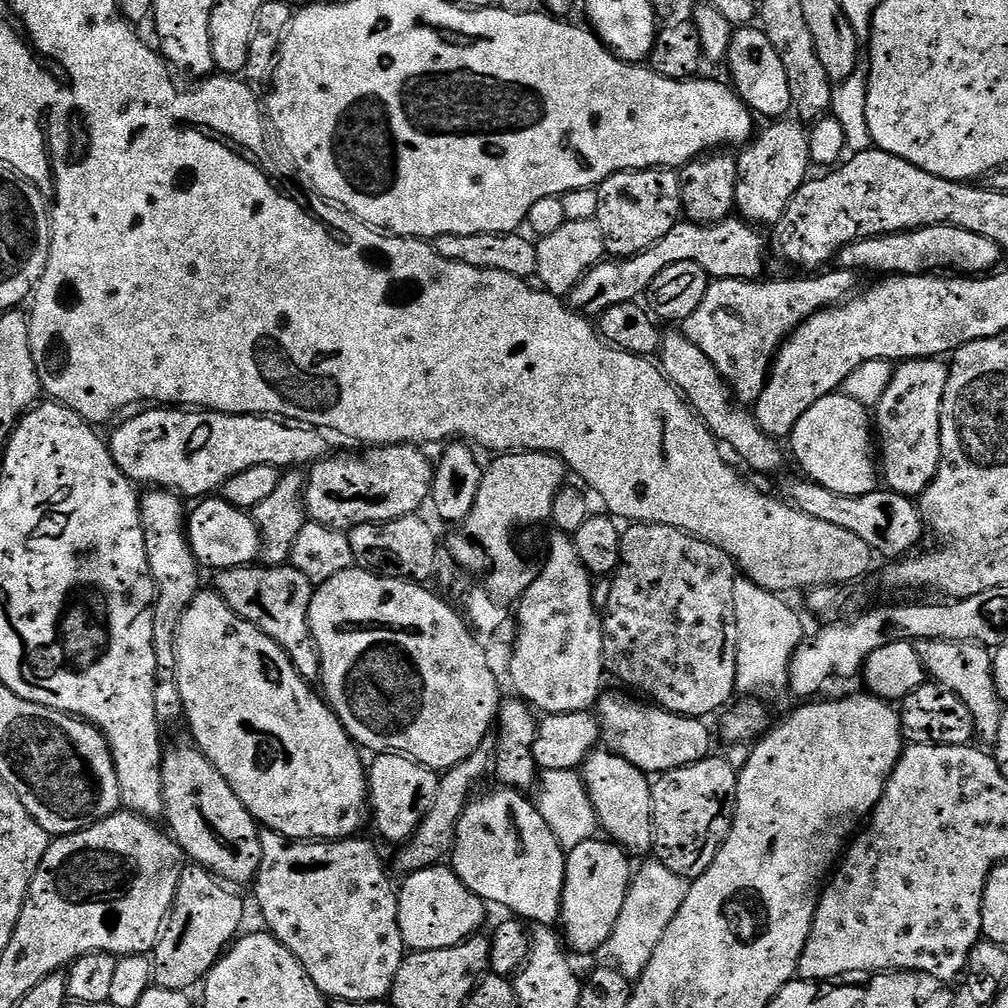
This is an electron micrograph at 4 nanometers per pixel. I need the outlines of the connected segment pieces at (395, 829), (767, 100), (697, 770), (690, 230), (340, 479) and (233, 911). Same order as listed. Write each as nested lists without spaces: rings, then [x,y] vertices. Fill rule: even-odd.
[[[396,752],[377,755],[367,769],[370,787],[370,812],[376,816],[376,828],[395,846],[408,842],[426,818],[438,797],[441,777],[433,769],[422,766],[408,756]]]
[[[740,26],[733,31],[726,61],[727,68],[732,75],[734,91],[757,117],[784,118],[789,115],[792,99],[790,82],[786,78],[786,66],[782,66],[782,58],[778,58],[778,50],[774,50],[770,38],[766,38],[763,27]]]
[[[709,758],[707,760],[699,760],[693,764],[687,764],[681,768],[675,768],[669,772],[661,772],[655,777],[652,786],[652,797],[654,798],[654,822],[656,823],[656,838],[654,841],[654,856],[661,864],[666,866],[666,870],[674,870],[674,874],[678,874],[689,882],[697,880],[702,874],[706,874],[706,870],[714,862],[714,858],[718,854],[718,850],[724,844],[724,840],[728,836],[728,831],[732,828],[732,819],[736,813],[736,795],[738,794],[738,782],[736,777],[738,775],[737,769],[731,768],[724,760],[715,760]]]
[[[729,218],[717,224],[681,222],[674,226],[674,230],[670,230],[670,234],[666,234],[666,238],[662,238],[645,252],[640,252],[637,256],[608,258],[593,266],[577,282],[574,290],[567,294],[566,303],[581,316],[598,318],[606,310],[610,310],[610,306],[622,306],[639,301],[647,293],[654,278],[658,278],[658,274],[662,274],[662,270],[666,270],[670,266],[678,266],[678,262],[694,262],[698,266],[702,266],[702,270],[706,270],[709,277],[718,280],[756,280],[765,275],[765,273],[763,274],[764,240],[756,232],[759,231],[753,225],[739,218]]]
[[[385,444],[383,446],[372,446],[361,456],[332,456],[311,465],[310,473],[307,475],[306,483],[304,485],[304,510],[309,521],[321,524],[327,528],[334,528],[337,530],[351,530],[362,526],[363,524],[383,524],[385,520],[397,520],[403,516],[410,516],[421,511],[420,507],[423,504],[429,503],[432,495],[432,474],[434,471],[433,461],[428,461],[428,456],[423,447],[414,444]]]
[[[189,863],[182,870],[176,901],[150,959],[155,987],[188,992],[208,975],[226,949],[237,939],[244,920],[244,904],[201,864]]]

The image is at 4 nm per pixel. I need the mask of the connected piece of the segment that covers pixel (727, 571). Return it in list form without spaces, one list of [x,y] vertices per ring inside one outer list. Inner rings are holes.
[[[637,524],[623,533],[624,541],[620,551],[620,564],[611,577],[612,585],[608,588],[608,612],[603,613],[604,622],[604,667],[607,675],[621,680],[628,689],[641,697],[647,698],[657,708],[664,708],[675,716],[695,716],[708,718],[711,712],[719,713],[733,703],[737,695],[736,690],[736,663],[738,662],[738,618],[734,614],[734,582],[738,579],[738,569],[735,562],[718,546],[706,542],[688,532],[678,530],[674,526],[661,524]]]

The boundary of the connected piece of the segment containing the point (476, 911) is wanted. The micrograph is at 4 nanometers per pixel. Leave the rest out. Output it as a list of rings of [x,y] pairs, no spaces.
[[[437,866],[409,872],[403,879],[404,885],[399,885],[396,901],[405,949],[414,952],[442,950],[463,944],[481,931],[485,901],[475,896],[451,867]]]

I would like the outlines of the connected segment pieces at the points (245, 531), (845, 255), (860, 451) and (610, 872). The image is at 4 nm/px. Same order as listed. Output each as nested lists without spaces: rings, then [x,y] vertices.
[[[204,498],[197,504],[200,505],[193,512],[191,509],[187,517],[186,527],[192,553],[205,569],[242,568],[261,559],[260,527],[247,511],[235,508],[223,498]]]
[[[939,224],[919,228],[913,232],[899,232],[859,240],[838,253],[834,264],[837,269],[847,270],[853,274],[880,272],[876,274],[919,276],[932,274],[937,270],[955,270],[960,274],[988,274],[999,265],[996,263],[999,262],[1000,256],[1002,250],[998,242],[990,242],[990,238],[982,238],[982,234],[970,234],[970,230]]]
[[[833,394],[814,402],[794,426],[792,452],[809,480],[834,490],[834,494],[861,496],[877,491],[878,464],[874,459],[874,424],[862,402],[845,394]]]
[[[593,838],[582,842],[582,846],[567,849],[560,920],[564,924],[562,936],[569,949],[596,952],[607,945],[618,922],[618,914],[622,914],[628,887],[632,885],[634,864],[631,862],[629,853],[604,838]]]

